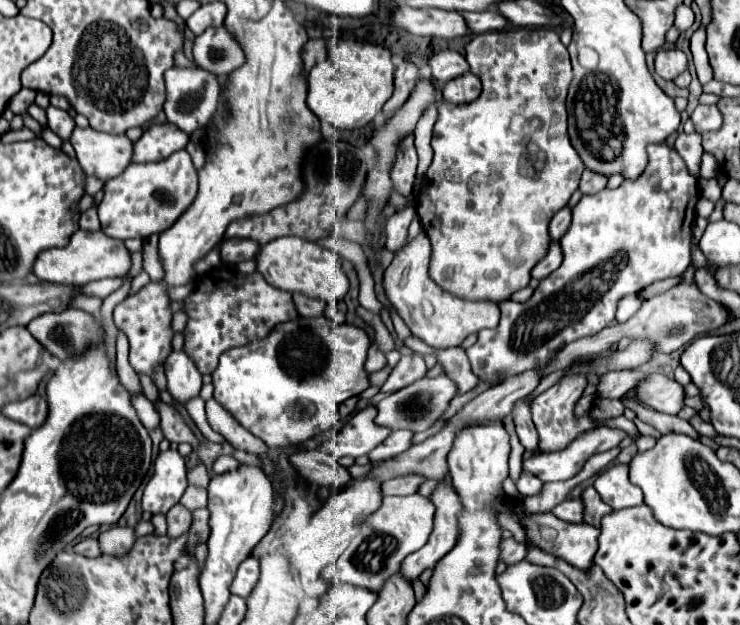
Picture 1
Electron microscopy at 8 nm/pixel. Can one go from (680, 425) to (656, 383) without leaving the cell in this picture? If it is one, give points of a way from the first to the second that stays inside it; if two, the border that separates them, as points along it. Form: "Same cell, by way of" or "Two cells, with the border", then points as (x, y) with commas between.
Two cells, with the border (635, 392), (639, 402), (642, 402), (646, 407), (651, 407), (657, 412), (677, 415)

